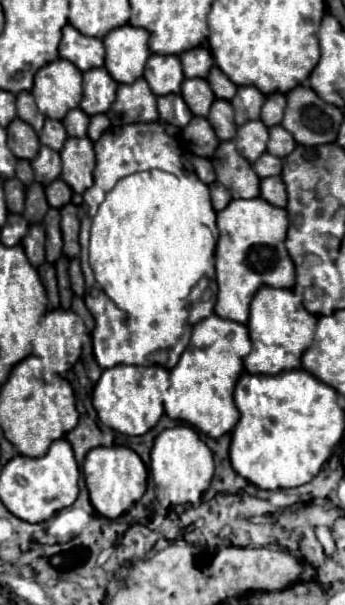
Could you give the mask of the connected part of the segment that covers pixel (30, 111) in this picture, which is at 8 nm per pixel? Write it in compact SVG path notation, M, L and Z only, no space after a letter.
M20 92L16 106L18 106L18 118L28 122L36 132L40 132L44 126L44 116L40 114L40 110L36 110L36 102L34 102L32 94Z

